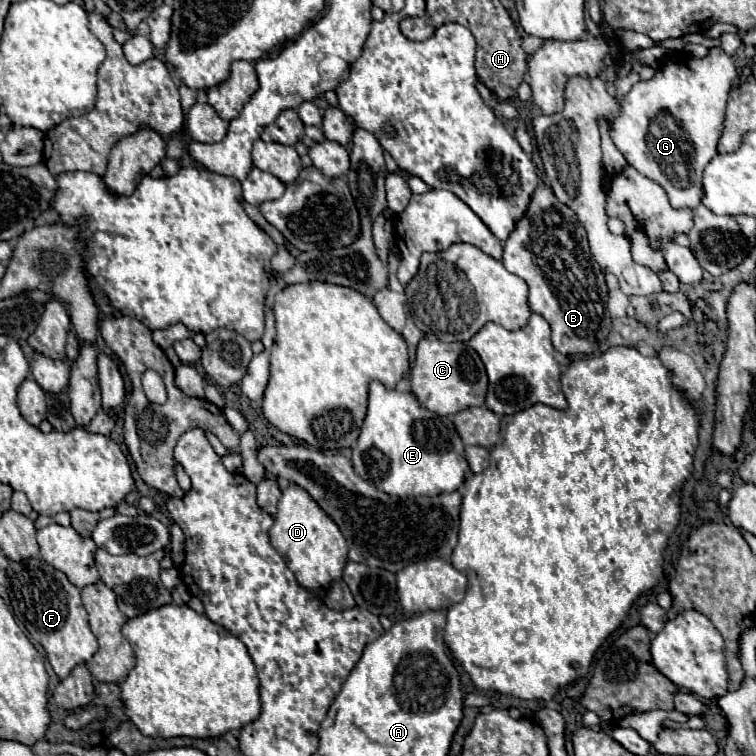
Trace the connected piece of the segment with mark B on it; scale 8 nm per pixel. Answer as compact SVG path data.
M542 183L530 207L504 243L504 267L522 277L530 289L528 305L552 327L552 345L562 355L594 355L610 331L608 289L600 265L592 259L588 239L576 215Z

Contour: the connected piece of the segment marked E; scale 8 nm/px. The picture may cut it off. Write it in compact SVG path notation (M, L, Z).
M372 381L370 391L368 391L368 413L364 417L358 443L352 449L352 467L364 481L372 483L376 489L388 495L434 497L434 495L456 491L464 481L468 463L464 459L464 443L454 423L448 417L430 413L428 409L420 407L412 393L398 393L394 389L388 391L384 389L382 383Z

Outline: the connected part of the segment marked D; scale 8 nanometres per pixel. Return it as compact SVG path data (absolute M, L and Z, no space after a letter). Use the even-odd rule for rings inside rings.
M288 485L278 501L278 513L274 515L274 525L268 531L270 545L286 561L288 569L294 573L300 587L308 591L328 589L332 581L342 577L344 565L348 561L348 545L336 523L324 515L324 511L310 499L306 491L296 485Z

